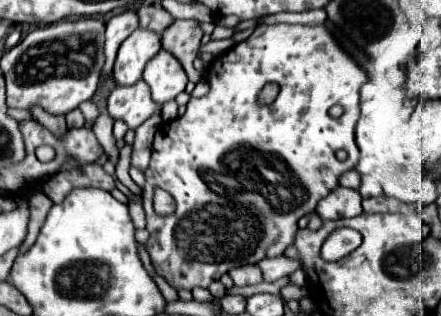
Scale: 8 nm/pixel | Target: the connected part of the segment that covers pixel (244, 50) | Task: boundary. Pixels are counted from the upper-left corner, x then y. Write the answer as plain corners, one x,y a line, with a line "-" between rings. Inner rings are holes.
281,24
281,26
257,26
255,32
241,44
235,44
231,50
227,50
225,54
217,56
205,70
205,80
209,82
211,90
203,96
203,98
191,98
187,104
187,110
183,116
179,116
173,122
163,122
155,134
155,142
153,142
153,152
151,152
151,164
147,166
147,184
143,188
143,208
147,214
147,230
151,234
149,244
147,244
147,252
151,256
151,262
157,270
157,274
161,274
175,290
179,288
207,288
209,282
219,280
223,274
227,274
233,268
245,266
245,264
259,264
263,258
277,258
283,256
285,250
295,242
295,234
299,230
297,222
301,216
315,212
315,206
321,198
325,198
331,190
335,190
339,186
339,176
345,174
347,170
353,170
361,158
361,152
357,148
355,142
355,126
359,120
359,88
361,84
368,82
368,77
343,50
341,46
333,40
333,36
325,30
325,26
289,26
289,24
-
269,82
277,82
279,84
279,96
271,102
271,104
259,104
259,92
263,90
265,84
-
341,104
343,114
339,118
333,118
329,114
331,106
-
343,148
349,152
347,160
337,160
335,152
-
159,186
163,190
167,190
173,200
175,200
175,212
161,216
153,210
153,188

